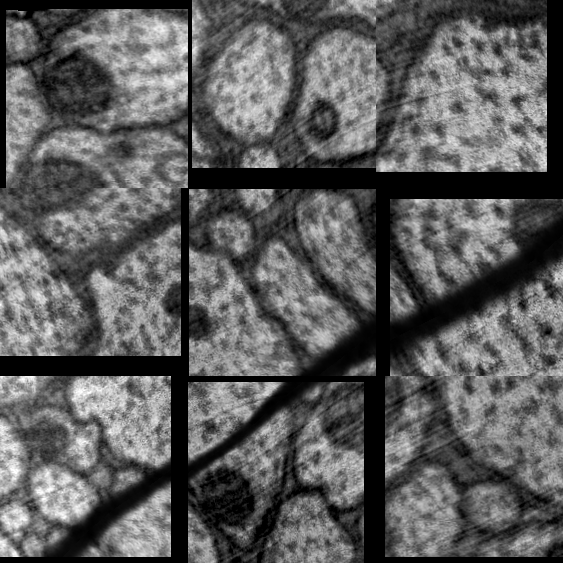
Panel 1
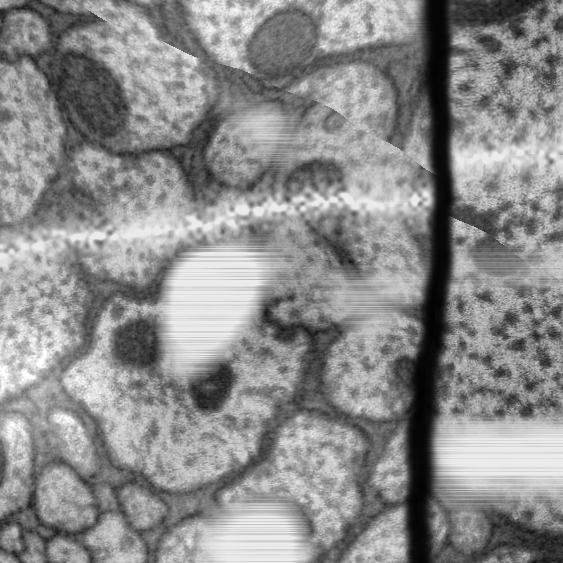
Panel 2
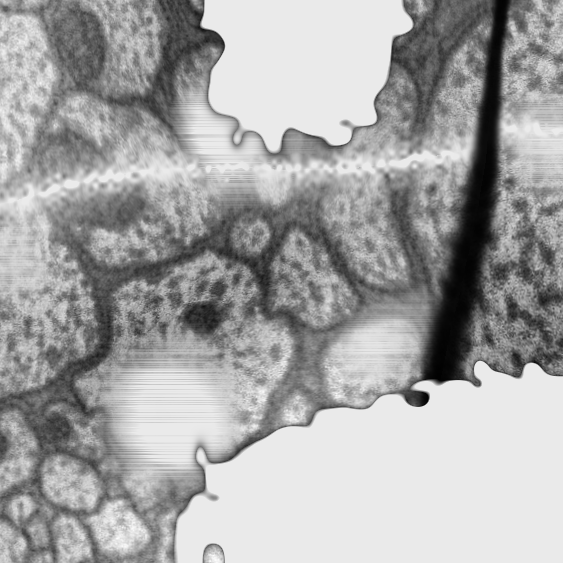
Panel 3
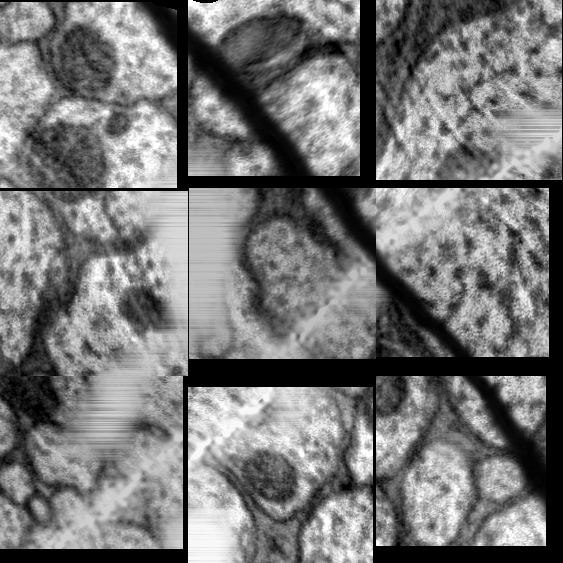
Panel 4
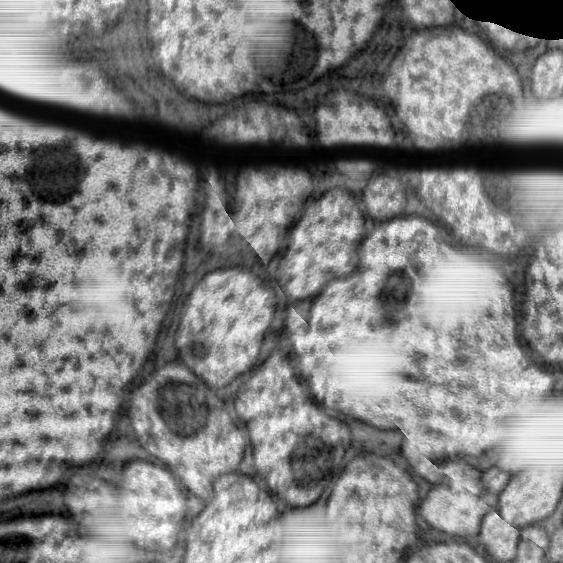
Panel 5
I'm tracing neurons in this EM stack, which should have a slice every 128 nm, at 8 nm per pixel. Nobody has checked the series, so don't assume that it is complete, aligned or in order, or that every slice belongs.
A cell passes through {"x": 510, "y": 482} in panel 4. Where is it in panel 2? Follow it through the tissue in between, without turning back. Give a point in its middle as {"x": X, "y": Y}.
{"x": 470, "y": 529}

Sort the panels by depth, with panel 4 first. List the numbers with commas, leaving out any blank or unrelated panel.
4, 1, 3, 5, 2

